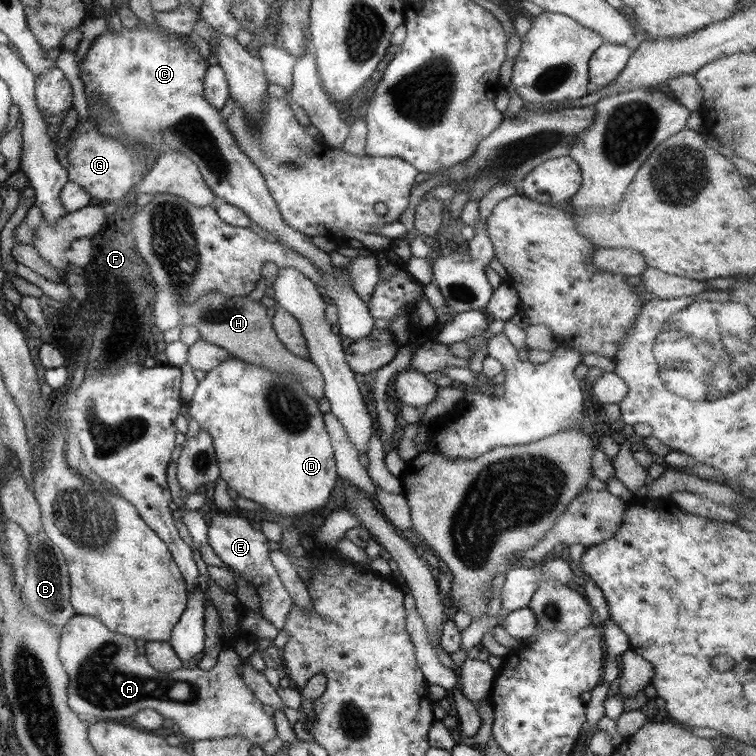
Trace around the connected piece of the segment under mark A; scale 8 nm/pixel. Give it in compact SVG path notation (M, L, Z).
M89 615L69 618L58 640L57 657L67 673L67 706L77 714L95 718L125 718L145 708L169 718L179 727L179 736L192 741L219 740L240 736L253 747L260 747L276 737L269 710L236 673L241 658L232 644L225 643L215 664L205 670L179 668L163 673L151 668L147 659L135 651L134 639L109 632L99 620Z

